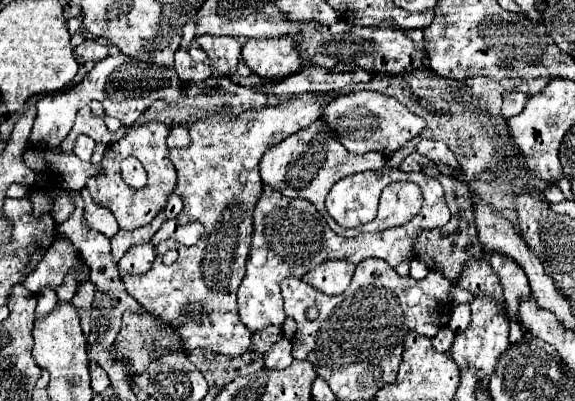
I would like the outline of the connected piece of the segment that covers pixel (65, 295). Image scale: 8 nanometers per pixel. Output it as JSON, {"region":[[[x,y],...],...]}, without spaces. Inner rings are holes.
{"region":[[[82,264],[80,270],[76,270],[74,274],[70,274],[70,276],[66,278],[66,282],[56,290],[58,300],[62,300],[62,302],[70,302],[70,300],[72,300],[72,294],[76,292],[76,282],[78,282],[80,274],[84,274],[84,272],[86,272],[86,264]]]}

